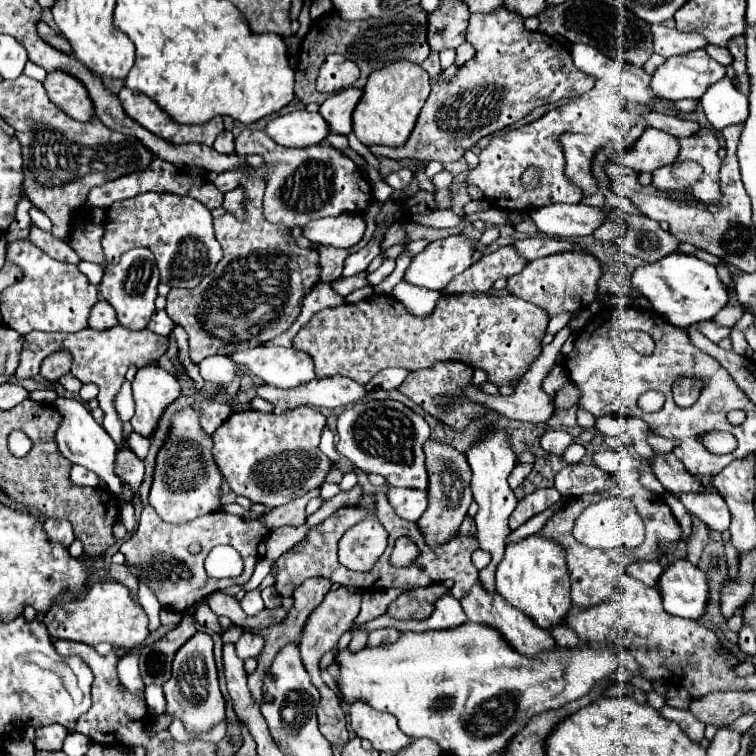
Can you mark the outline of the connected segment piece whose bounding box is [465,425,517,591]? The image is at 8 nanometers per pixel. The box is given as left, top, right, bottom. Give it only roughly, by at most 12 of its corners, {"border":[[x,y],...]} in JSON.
{"border":[[507,429],[479,431],[467,449],[479,547],[491,563],[479,579],[495,591],[507,519],[517,505]]}

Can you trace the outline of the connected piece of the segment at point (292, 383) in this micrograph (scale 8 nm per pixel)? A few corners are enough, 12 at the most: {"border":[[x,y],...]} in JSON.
{"border":[[293,347],[235,351],[267,385],[291,389],[315,379],[313,361]]}

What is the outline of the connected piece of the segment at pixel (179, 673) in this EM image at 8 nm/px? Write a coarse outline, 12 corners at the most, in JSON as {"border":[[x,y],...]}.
{"border":[[197,631],[163,685],[189,735],[225,719],[213,639]]}

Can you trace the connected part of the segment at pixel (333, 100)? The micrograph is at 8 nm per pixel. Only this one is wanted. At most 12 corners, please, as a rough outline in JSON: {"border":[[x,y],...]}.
{"border":[[361,89],[331,95],[319,115],[331,133],[351,133],[351,113]]}

